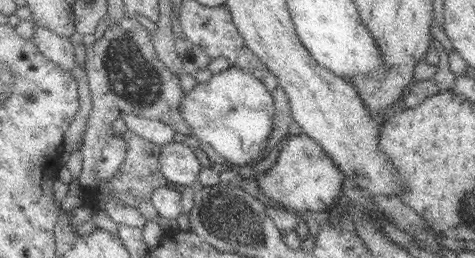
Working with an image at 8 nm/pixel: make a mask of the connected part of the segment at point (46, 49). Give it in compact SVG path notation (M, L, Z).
M36 26L33 39L41 46L41 51L52 61L61 65L66 71L74 73L78 59L76 59L76 45L70 37L58 36L47 27Z

